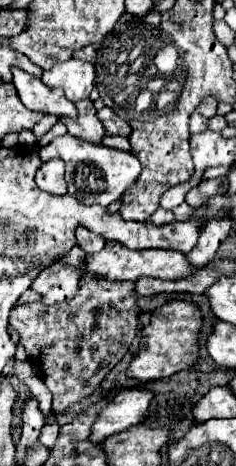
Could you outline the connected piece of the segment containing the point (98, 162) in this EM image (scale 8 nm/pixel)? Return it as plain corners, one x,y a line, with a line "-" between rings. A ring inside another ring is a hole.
71,135
55,137
47,147
41,147
37,155
43,163
51,161
53,157
61,157
65,161
65,181
69,185
69,195
81,199
81,203
87,203
87,205
99,203
107,207
109,203
119,199
123,191
129,189
141,173
141,163
135,155
127,151
109,149
105,145
93,145

